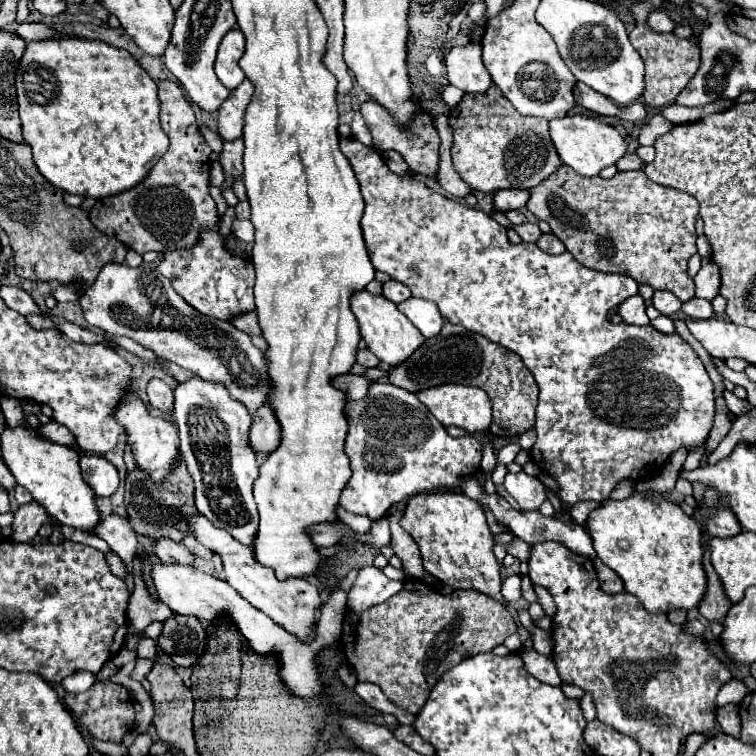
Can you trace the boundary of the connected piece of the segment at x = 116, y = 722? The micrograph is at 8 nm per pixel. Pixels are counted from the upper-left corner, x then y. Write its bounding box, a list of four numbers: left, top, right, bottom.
[64,681,134,743]

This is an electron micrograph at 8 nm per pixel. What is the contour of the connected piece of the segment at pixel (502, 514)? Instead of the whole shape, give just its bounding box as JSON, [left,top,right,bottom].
[460,477,596,559]

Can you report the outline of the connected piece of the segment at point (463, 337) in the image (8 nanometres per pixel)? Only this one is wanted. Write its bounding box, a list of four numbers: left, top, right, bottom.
[390,323,538,437]

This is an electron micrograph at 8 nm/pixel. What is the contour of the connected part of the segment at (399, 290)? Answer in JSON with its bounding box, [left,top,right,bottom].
[384,279,412,303]

